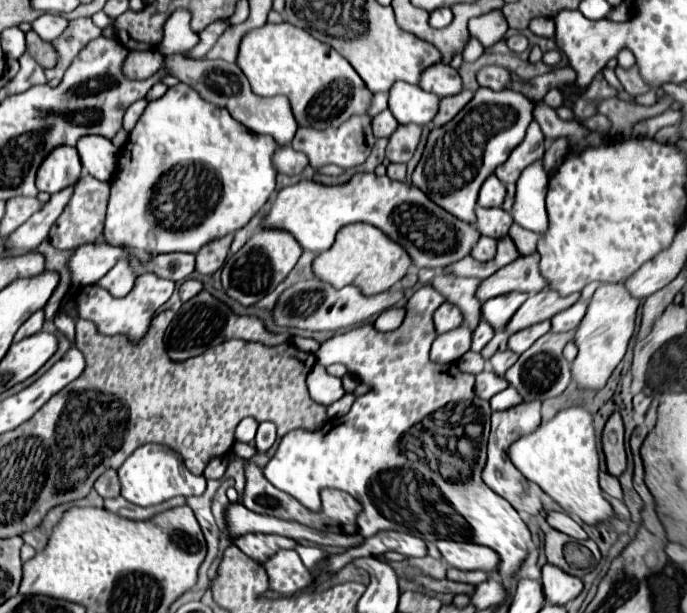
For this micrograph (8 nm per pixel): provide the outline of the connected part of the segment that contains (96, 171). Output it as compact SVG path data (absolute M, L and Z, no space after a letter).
M81 136L77 144L87 174L109 182L117 168L119 150L105 136Z

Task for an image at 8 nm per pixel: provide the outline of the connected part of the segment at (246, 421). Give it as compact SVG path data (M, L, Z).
M251 416L243 418L243 420L237 424L237 428L235 428L235 438L237 438L237 442L247 442L247 444L251 444L251 442L255 440L257 426L259 426L259 422L257 422L255 418L251 418Z

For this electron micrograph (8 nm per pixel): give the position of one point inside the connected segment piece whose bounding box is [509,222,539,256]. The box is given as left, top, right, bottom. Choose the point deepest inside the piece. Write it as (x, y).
(526, 241)

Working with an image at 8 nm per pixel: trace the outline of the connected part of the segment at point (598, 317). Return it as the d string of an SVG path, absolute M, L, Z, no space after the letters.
M603 284L591 296L589 308L575 332L575 344L579 348L573 364L571 364L571 380L581 390L601 390L615 370L615 366L623 360L627 344L635 330L639 298L633 298L619 284Z

